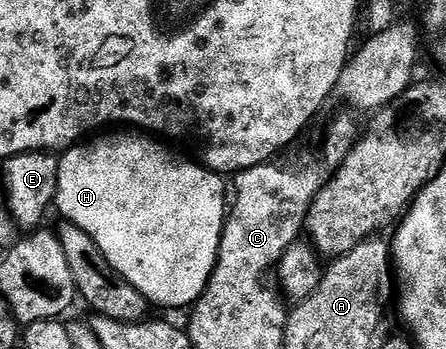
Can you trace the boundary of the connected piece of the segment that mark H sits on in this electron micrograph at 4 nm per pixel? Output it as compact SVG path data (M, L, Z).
M111 133L100 134L90 141L80 142L78 145L66 148L66 150L62 152L59 161L59 188L55 194L54 206L56 208L59 207L60 213L63 214L62 218L66 220L66 222L77 225L85 233L89 233L89 237L93 237L97 249L101 249L101 253L105 257L105 261L109 261L109 265L113 265L113 269L117 274L121 277L125 277L125 281L129 281L129 285L133 285L133 289L137 289L137 293L141 293L147 298L148 304L155 306L156 303L159 307L190 308L203 296L203 290L206 289L207 282L211 280L211 274L213 273L215 262L219 256L219 246L221 245L221 237L223 236L223 225L229 214L228 184L227 187L223 184L224 176L222 174L207 170L202 163L196 161L194 158L191 158L191 160L186 159L183 155L178 155L178 153L174 151L174 149L176 150L174 146L160 141L150 134L107 134Z

